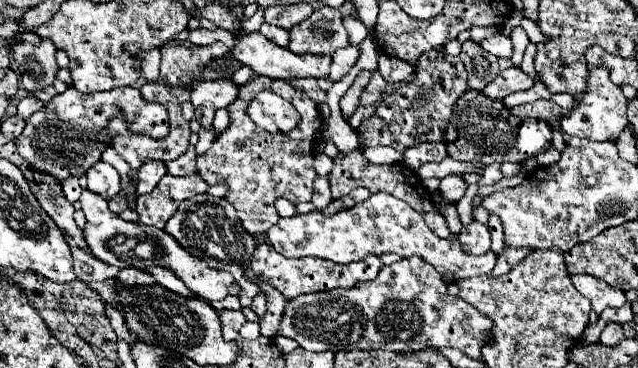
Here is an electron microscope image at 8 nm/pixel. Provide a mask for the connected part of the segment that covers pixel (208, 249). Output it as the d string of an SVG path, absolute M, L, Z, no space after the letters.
M203 192L183 200L175 216L171 216L171 220L167 222L165 232L171 232L171 236L175 236L175 240L179 240L179 244L183 244L183 248L187 248L187 252L191 252L193 256L207 260L207 264L211 264L213 268L223 268L231 272L239 284L247 284L243 272L247 264L251 264L251 256L257 246L253 236L239 222L237 210L225 198Z

